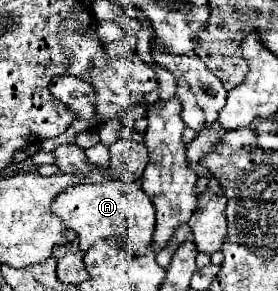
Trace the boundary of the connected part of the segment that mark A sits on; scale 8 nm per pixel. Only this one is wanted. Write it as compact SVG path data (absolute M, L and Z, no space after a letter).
M108 180L102 184L76 184L52 202L52 214L60 216L68 230L78 234L80 248L86 252L94 246L98 238L120 238L122 248L134 254L144 254L152 250L152 232L154 232L154 206L150 198L140 190L138 182L120 182Z

